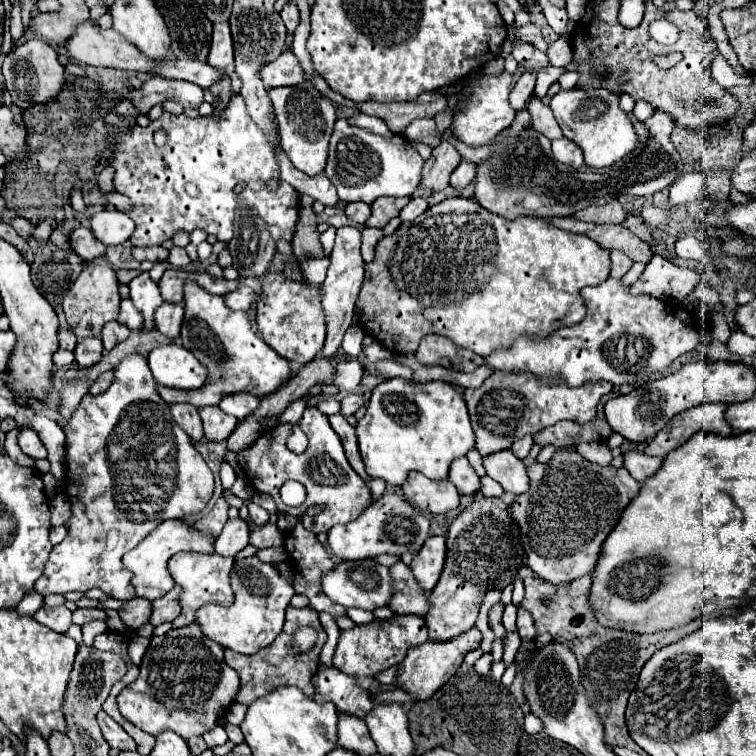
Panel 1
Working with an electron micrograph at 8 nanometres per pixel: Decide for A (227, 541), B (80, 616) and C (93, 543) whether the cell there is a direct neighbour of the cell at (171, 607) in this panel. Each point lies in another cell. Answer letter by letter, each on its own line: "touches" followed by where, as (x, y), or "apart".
A: apart
B: apart
C: apart

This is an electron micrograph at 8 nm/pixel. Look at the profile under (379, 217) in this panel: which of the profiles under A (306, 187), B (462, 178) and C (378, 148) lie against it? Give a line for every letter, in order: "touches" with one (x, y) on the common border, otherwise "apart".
A: apart
B: apart
C: touches (389, 196)

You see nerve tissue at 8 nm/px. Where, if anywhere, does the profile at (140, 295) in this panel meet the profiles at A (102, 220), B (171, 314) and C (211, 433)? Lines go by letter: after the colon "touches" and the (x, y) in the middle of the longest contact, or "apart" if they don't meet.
A: apart
B: touches (154, 313)
C: apart

